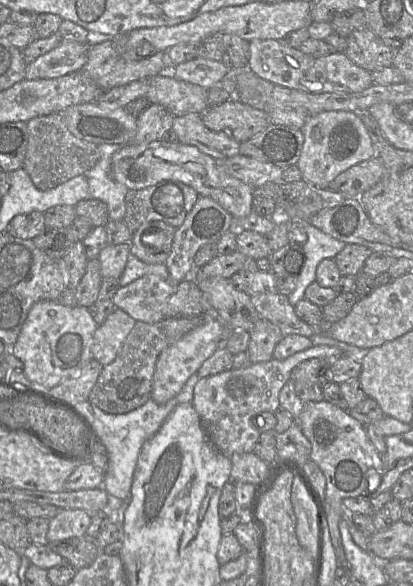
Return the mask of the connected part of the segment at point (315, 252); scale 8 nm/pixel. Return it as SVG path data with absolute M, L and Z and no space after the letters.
M305 224L307 241L303 244L304 264L298 275L295 290L288 296L288 301L295 306L304 298L306 288L315 281L316 269L323 259L334 259L334 257L346 246L312 224Z

